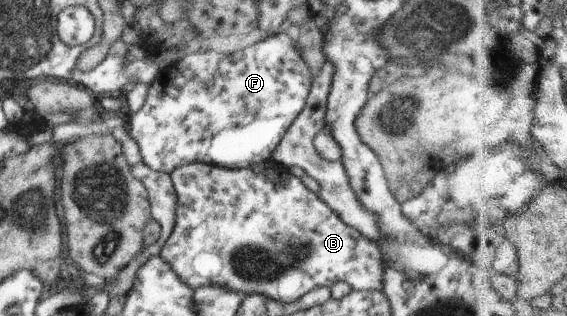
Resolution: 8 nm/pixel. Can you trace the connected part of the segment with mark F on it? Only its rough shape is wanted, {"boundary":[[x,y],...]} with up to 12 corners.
{"boundary":[[294,32],[158,70],[144,164],[253,167],[311,89]]}

